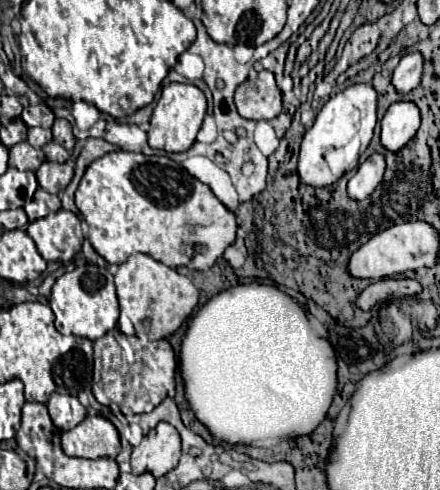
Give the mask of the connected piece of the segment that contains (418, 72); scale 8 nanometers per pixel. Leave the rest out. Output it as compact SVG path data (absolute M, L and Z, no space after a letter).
M409 52L401 58L399 66L393 72L393 86L397 92L411 92L415 86L419 86L423 76L423 56L421 52Z

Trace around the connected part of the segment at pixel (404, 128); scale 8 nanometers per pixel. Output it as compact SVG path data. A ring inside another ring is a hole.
M395 102L389 106L381 120L381 144L397 152L401 150L419 130L421 112L415 102Z

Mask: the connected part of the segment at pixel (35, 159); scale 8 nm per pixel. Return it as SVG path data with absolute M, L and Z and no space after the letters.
M19 142L9 150L9 166L17 170L37 170L45 160L43 150L33 148L29 142Z

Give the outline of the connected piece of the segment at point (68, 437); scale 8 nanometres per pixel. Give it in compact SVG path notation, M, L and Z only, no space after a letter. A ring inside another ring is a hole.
M87 416L81 424L61 434L61 448L67 456L115 458L121 452L117 428L103 416Z

